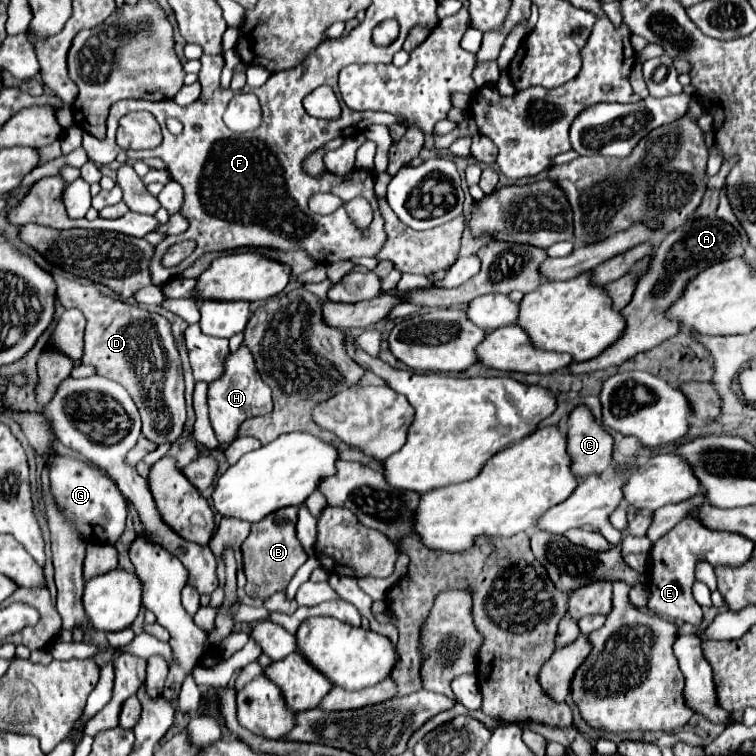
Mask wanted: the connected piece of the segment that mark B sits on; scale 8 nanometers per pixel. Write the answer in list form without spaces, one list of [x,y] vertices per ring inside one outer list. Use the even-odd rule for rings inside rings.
[[[285,507],[277,513],[265,517],[265,521],[251,525],[251,533],[241,545],[243,551],[243,571],[247,575],[245,591],[253,599],[267,599],[277,591],[285,591],[295,571],[307,561],[307,555],[301,543],[295,537],[297,525],[297,507]]]

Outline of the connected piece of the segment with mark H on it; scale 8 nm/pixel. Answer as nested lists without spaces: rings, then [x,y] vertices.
[[[241,345],[237,353],[231,353],[227,357],[225,377],[221,377],[221,381],[209,383],[207,397],[209,397],[209,419],[219,443],[231,443],[233,439],[237,439],[237,429],[245,419],[267,415],[273,409],[271,389],[269,385],[265,385],[265,381],[261,381],[261,375],[255,369],[255,361],[245,345]]]

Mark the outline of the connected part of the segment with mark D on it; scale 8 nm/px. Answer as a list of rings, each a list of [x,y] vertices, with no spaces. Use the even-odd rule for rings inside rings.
[[[55,275],[57,299],[61,305],[65,309],[79,309],[87,319],[83,365],[93,365],[97,375],[113,379],[127,389],[141,413],[143,437],[157,445],[175,443],[185,427],[185,387],[181,357],[169,321],[157,313],[99,293],[95,284],[88,280],[77,283]],[[101,321],[109,323],[103,323],[101,327]]]

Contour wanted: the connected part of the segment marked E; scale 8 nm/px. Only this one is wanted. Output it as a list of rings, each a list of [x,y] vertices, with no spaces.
[[[689,517],[679,521],[665,537],[661,537],[651,549],[651,567],[649,567],[649,601],[647,607],[655,615],[665,615],[671,619],[681,619],[691,625],[699,625],[703,619],[701,607],[693,599],[691,585],[695,583],[695,567],[699,561],[707,561],[713,567],[739,567],[749,561],[753,551],[753,541],[737,537],[733,533],[713,533],[705,529],[697,519]]]

